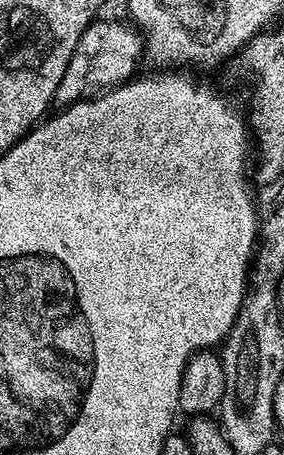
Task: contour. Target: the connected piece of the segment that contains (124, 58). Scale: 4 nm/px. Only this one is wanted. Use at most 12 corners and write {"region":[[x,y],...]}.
{"region":[[92,20],[53,102],[118,87],[144,55],[138,28]]}

